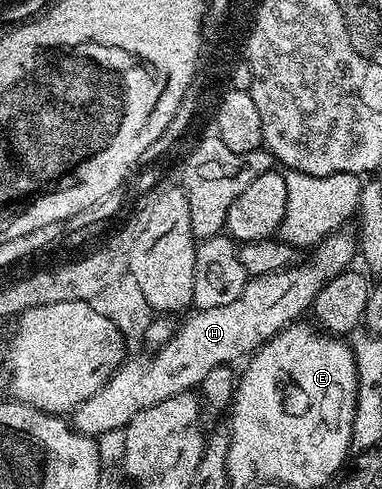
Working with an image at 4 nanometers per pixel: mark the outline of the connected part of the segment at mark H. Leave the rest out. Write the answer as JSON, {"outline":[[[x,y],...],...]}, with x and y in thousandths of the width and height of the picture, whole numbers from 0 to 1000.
{"outline":[[[864,481],[840,495],[838,501],[827,503],[817,511],[819,534],[798,534],[785,542],[785,538],[770,538],[751,550],[733,550],[717,558],[702,558],[699,562],[678,562],[675,566],[652,566],[644,573],[636,595],[626,603],[626,611],[615,611],[615,620],[594,620],[584,628],[552,628],[550,632],[516,632],[513,636],[497,638],[492,646],[482,650],[487,656],[476,654],[471,658],[469,671],[461,681],[453,683],[453,691],[432,703],[424,714],[411,722],[395,722],[387,726],[366,726],[369,730],[340,728],[317,748],[298,759],[291,767],[291,775],[270,791],[259,791],[259,800],[249,800],[249,808],[238,808],[238,816],[228,816],[217,826],[199,830],[186,845],[186,867],[194,877],[207,879],[212,885],[230,885],[236,890],[257,890],[254,885],[296,885],[304,881],[325,879],[332,865],[343,865],[343,857],[353,857],[353,849],[364,849],[364,840],[385,840],[385,832],[395,832],[406,824],[427,824],[427,816],[448,816],[448,808],[469,808],[471,804],[490,804],[513,798],[529,783],[531,775],[542,769],[542,759],[552,759],[558,751],[573,751],[576,746],[602,746],[607,748],[615,738],[649,732],[654,726],[673,720],[683,708],[699,703],[720,683],[736,679],[738,673],[749,673],[754,665],[770,663],[780,652],[812,638],[819,613],[835,603],[835,595],[848,583],[856,581],[866,571],[877,571],[877,562],[906,556],[916,548],[914,542],[929,534],[929,493],[921,483],[893,485],[895,481]]]}

